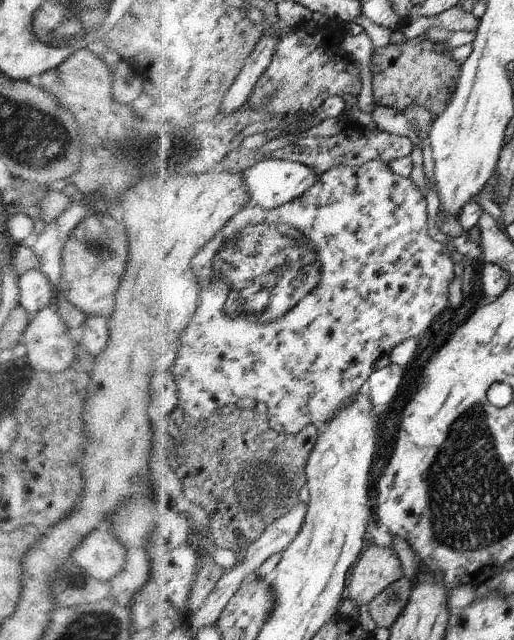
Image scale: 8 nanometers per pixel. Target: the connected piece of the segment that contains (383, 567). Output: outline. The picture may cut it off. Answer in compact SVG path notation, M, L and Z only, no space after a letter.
M369 546L352 571L347 597L364 609L388 587L405 577L403 559L394 547Z

